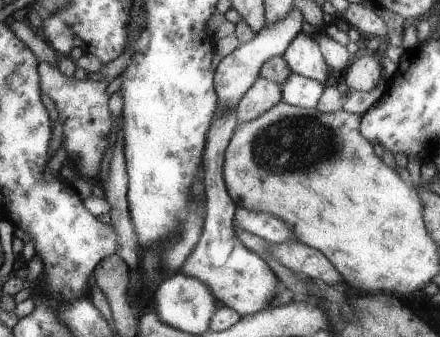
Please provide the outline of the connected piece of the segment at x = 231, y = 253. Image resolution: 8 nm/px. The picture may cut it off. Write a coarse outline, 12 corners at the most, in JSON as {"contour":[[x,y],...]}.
{"contour":[[236,109],[209,127],[202,234],[180,272],[244,315],[266,310],[276,275],[241,242],[225,185]]}

